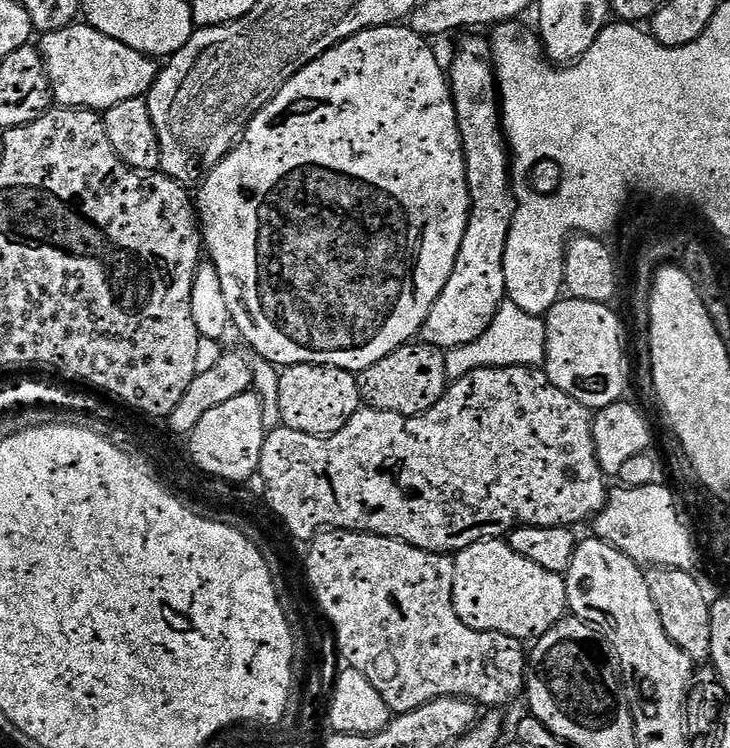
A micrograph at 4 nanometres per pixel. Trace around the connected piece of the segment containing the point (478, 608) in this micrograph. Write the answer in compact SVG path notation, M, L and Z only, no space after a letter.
M507 539L479 540L455 553L454 559L454 610L458 610L458 618L462 618L466 626L476 628L480 632L510 634L519 640L532 642L546 635L558 621L565 619L568 612L568 595L564 576L538 566L538 562L530 562L530 558L522 558L522 554L518 554L508 545Z

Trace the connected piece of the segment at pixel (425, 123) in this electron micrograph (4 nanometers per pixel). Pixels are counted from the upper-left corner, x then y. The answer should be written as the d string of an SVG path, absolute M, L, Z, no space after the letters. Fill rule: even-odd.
M387 24L381 28L367 28L350 38L346 38L341 44L335 44L330 50L323 52L314 62L310 62L294 78L274 94L274 98L256 113L250 123L244 128L244 135L237 140L234 147L214 166L214 170L204 177L199 185L198 191L198 219L204 238L204 247L211 263L218 270L218 278L222 278L222 294L226 294L226 306L230 306L232 323L235 331L240 331L244 335L244 340L249 344L257 357L263 358L269 364L277 366L287 366L290 364L329 364L332 368L341 368L347 372L362 373L374 362L382 362L386 354L398 350L403 344L409 343L419 333L420 327L426 322L434 302L438 302L438 294L450 282L450 274L454 270L454 262L458 262L458 250L462 250L462 238L466 238L466 226L470 218L470 194L468 193L468 183L466 182L466 162L464 161L464 143L458 130L458 118L456 117L456 107L452 101L452 85L446 75L446 68L440 65L440 60L436 57L436 52L431 48L429 41L423 36L419 36L411 26L401 26L400 24Z

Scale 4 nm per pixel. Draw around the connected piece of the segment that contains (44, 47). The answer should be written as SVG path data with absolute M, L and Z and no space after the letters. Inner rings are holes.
M73 22L67 28L45 32L39 38L40 55L44 57L48 77L52 79L52 95L55 103L65 108L92 108L103 114L110 106L126 102L126 98L147 97L158 75L158 64L153 57L102 34L87 22Z

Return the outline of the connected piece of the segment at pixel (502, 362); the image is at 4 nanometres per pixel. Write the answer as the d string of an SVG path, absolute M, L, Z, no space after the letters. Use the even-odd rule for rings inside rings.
M505 302L494 314L494 322L474 342L461 348L451 349L447 353L447 370L449 381L461 380L479 368L509 368L510 366L540 366L546 354L546 326L539 316L522 310L516 304Z

